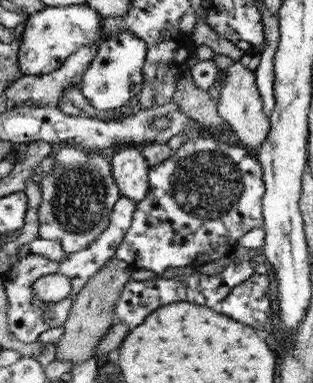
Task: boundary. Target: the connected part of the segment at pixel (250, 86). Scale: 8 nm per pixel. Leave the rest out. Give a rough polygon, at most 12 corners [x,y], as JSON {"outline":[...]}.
{"outline":[[233,57],[217,111],[241,144],[258,148],[271,120],[255,74]]}

